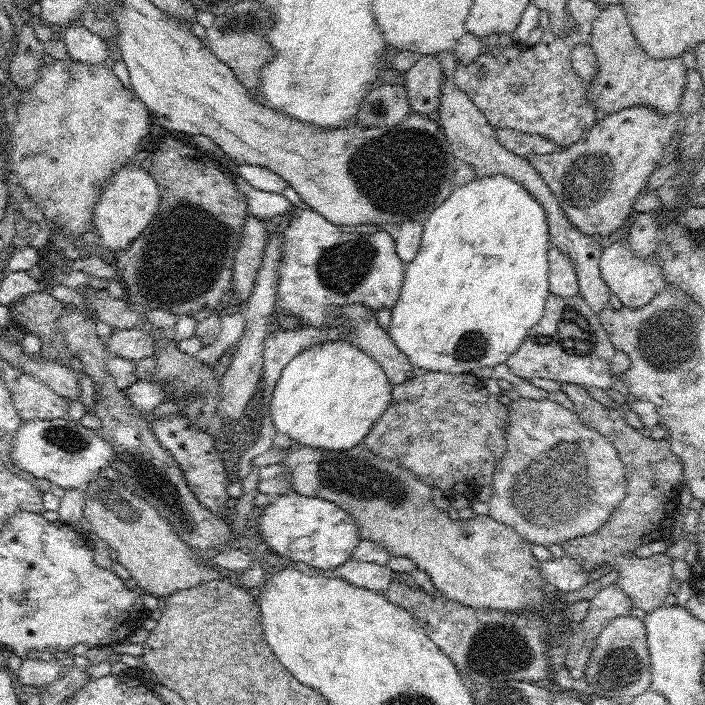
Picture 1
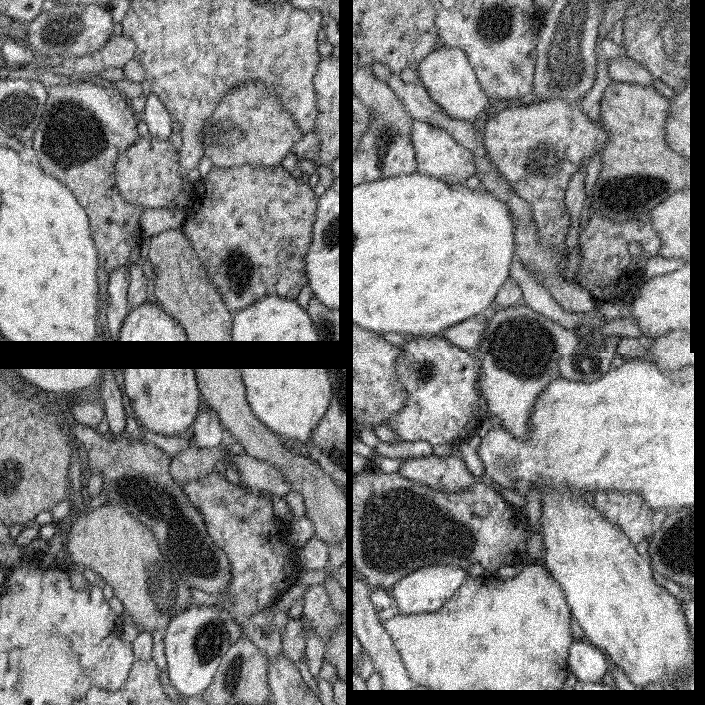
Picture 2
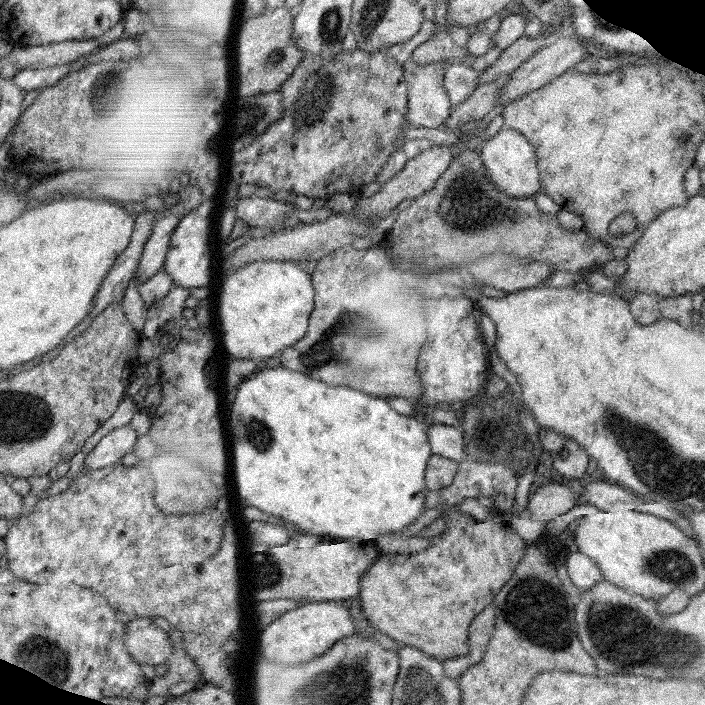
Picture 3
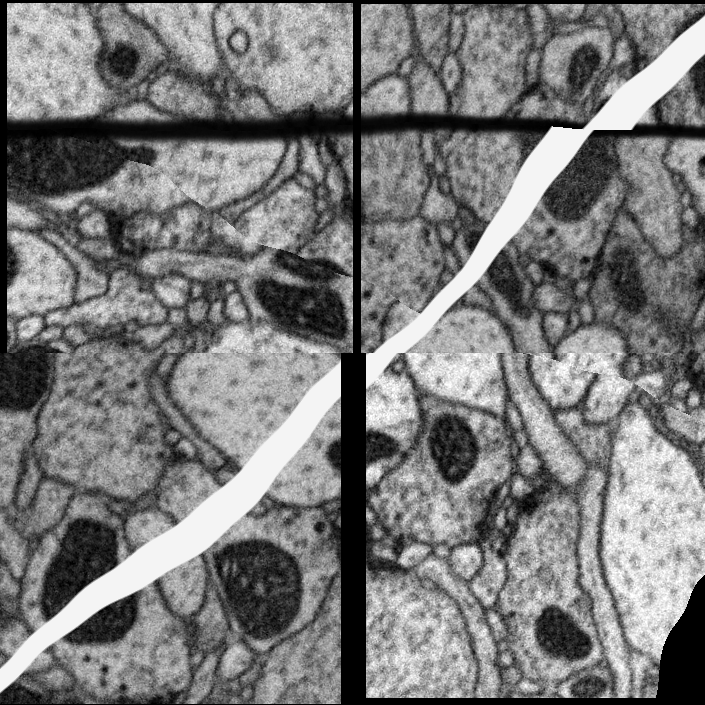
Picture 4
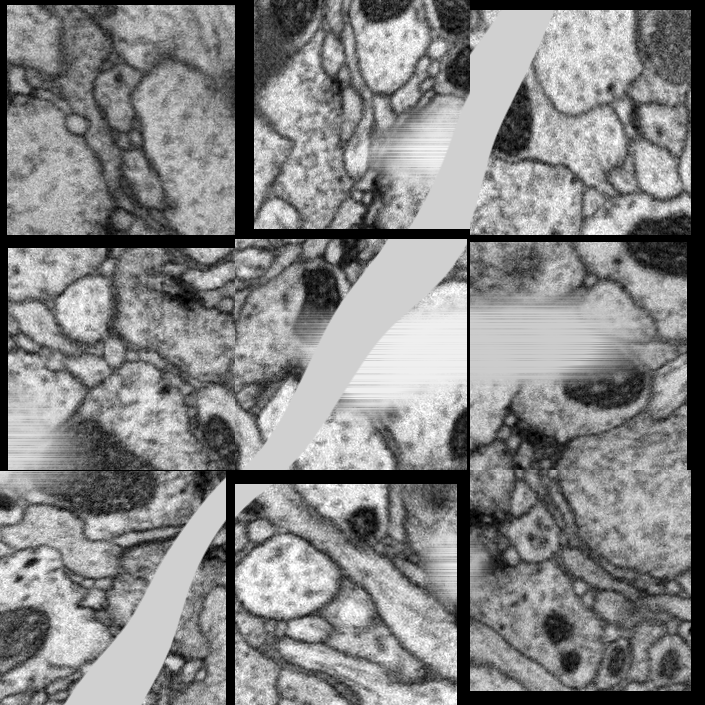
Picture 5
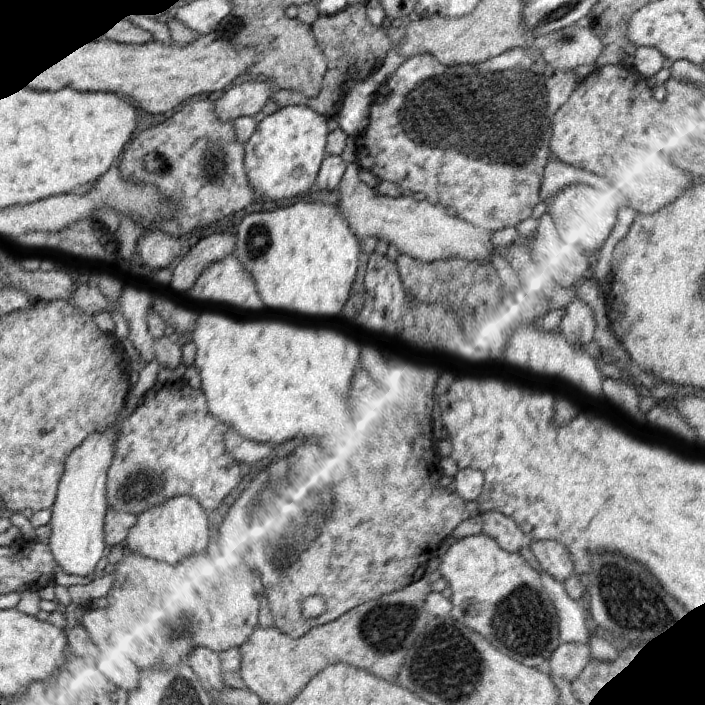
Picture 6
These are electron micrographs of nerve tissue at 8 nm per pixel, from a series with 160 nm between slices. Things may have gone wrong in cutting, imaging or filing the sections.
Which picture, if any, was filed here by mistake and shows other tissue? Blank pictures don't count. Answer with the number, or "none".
none

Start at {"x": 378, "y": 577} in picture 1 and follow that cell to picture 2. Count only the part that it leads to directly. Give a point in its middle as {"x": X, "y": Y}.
{"x": 117, "y": 309}

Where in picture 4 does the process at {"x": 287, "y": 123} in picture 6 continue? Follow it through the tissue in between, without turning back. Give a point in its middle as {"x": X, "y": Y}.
{"x": 591, "y": 359}

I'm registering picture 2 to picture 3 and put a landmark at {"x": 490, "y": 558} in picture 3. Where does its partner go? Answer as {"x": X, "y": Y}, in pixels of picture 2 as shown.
{"x": 549, "y": 229}

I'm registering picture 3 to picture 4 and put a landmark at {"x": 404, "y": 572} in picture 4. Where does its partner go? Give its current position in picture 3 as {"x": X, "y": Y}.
{"x": 169, "y": 483}

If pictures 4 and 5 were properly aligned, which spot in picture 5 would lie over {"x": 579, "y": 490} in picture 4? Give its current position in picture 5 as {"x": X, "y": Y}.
{"x": 440, "y": 636}

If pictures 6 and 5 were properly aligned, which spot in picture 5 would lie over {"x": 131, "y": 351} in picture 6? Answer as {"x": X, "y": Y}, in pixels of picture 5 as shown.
{"x": 546, "y": 473}

